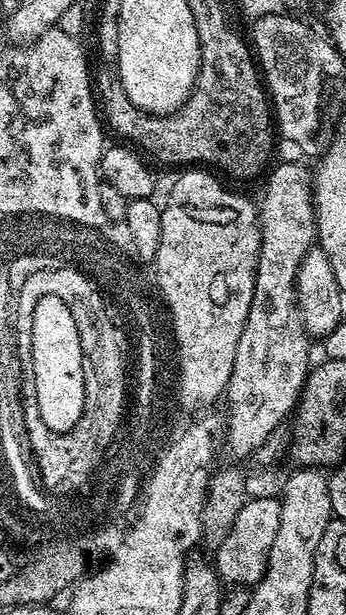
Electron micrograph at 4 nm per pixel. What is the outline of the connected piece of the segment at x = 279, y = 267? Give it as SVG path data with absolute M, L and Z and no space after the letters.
M286 161L283 165L276 165L269 170L271 173L266 181L266 194L262 197L262 205L260 201L258 227L262 231L262 238L258 264L254 268L252 307L248 307L248 319L240 331L240 343L236 343L236 363L232 363L232 375L225 382L226 405L230 408L230 418L227 416L224 421L224 445L225 448L226 445L230 448L230 453L234 457L246 457L249 453L257 454L262 446L275 436L278 424L295 412L306 375L312 368L312 338L306 332L302 315L298 310L296 275L298 264L304 259L304 255L315 248L318 235L318 224L314 214L314 183L311 170L306 170L298 161Z

